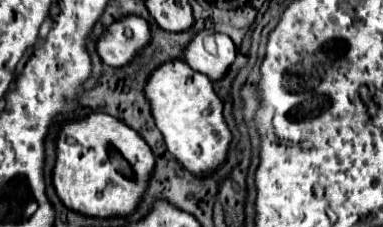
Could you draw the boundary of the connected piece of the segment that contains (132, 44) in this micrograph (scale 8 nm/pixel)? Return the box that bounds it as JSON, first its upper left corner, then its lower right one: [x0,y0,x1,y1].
[97,17,151,67]

